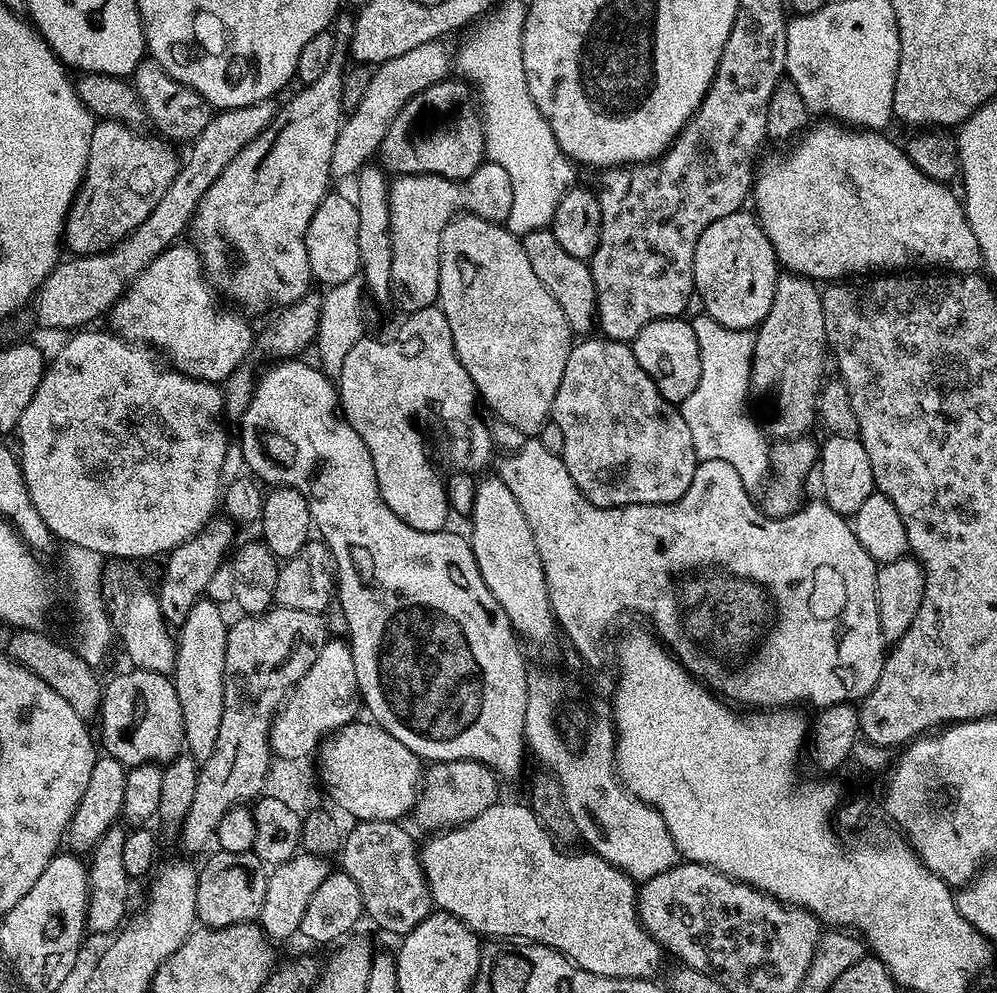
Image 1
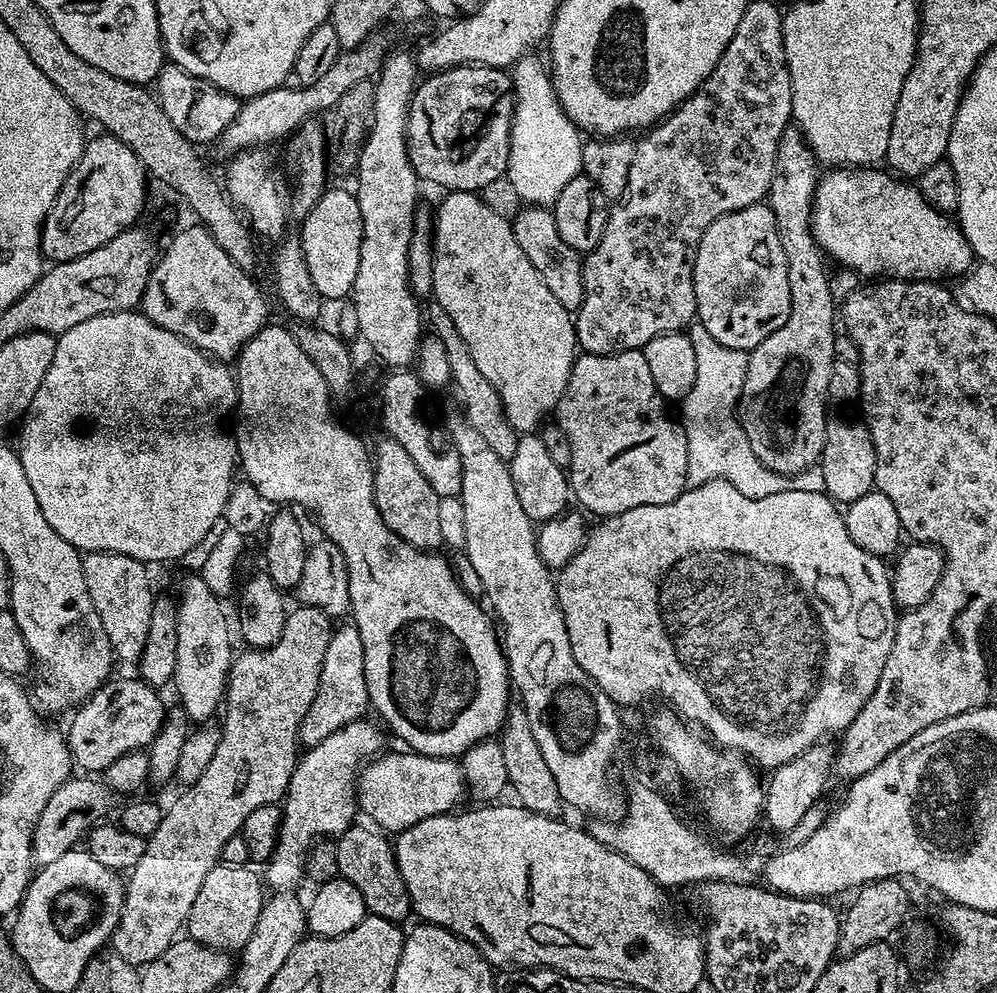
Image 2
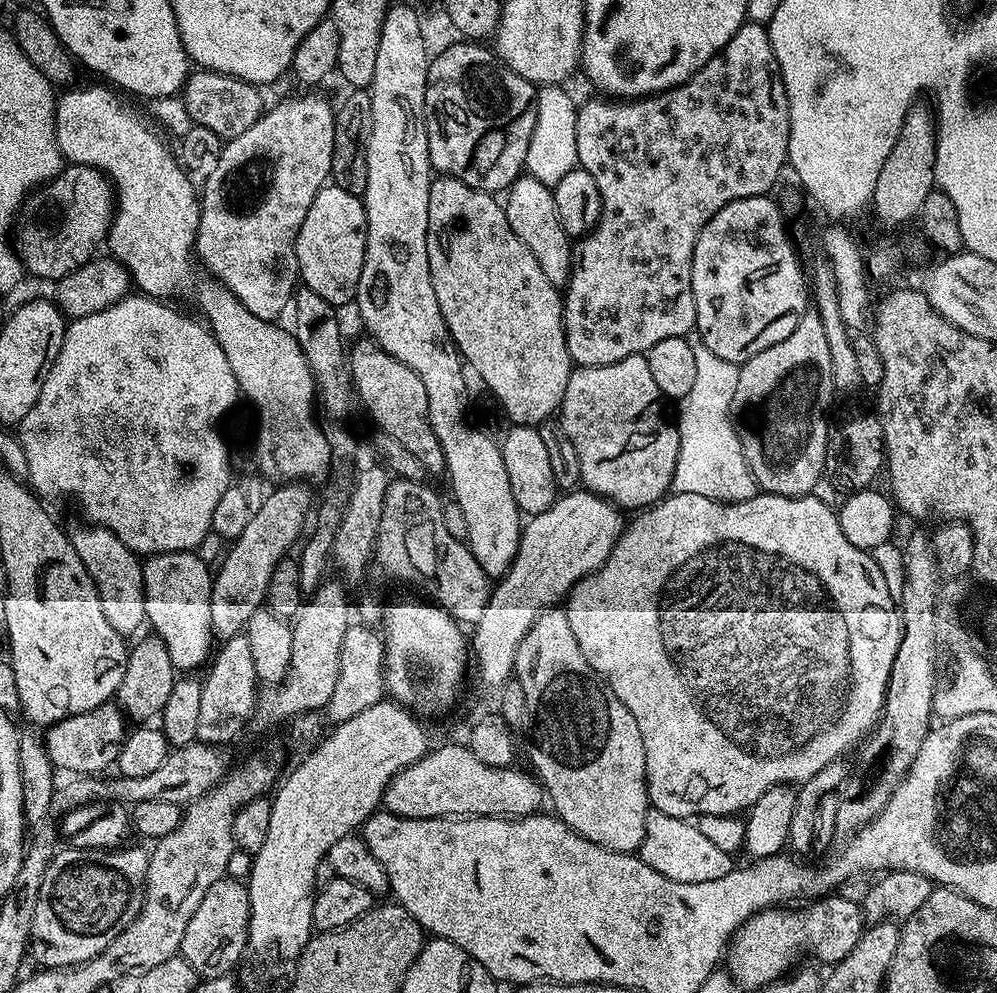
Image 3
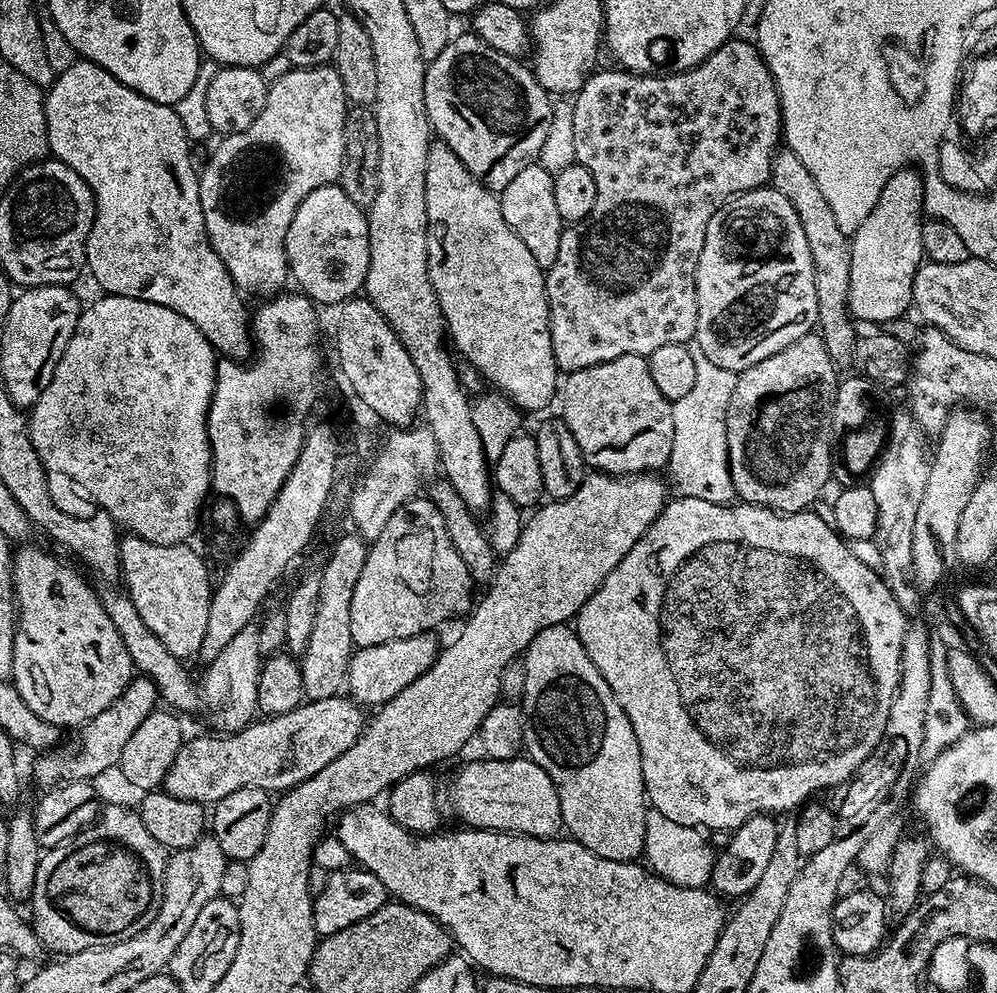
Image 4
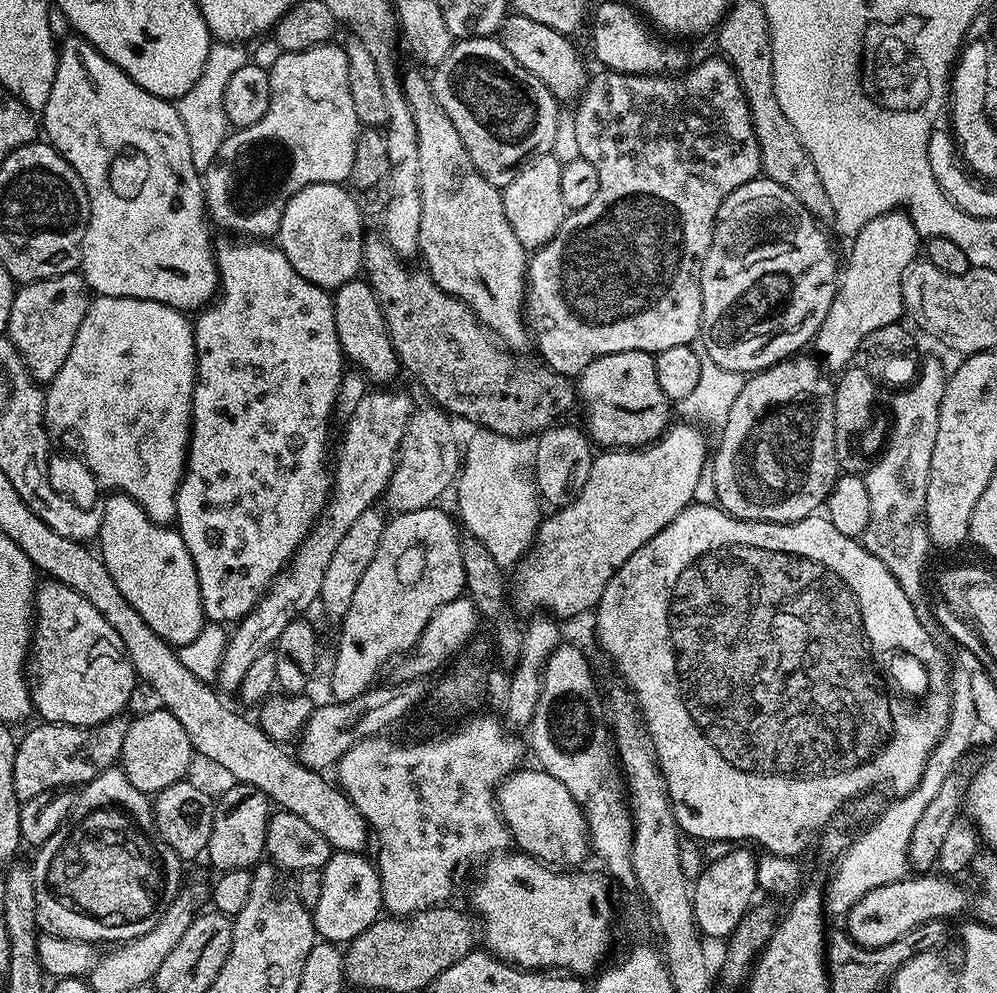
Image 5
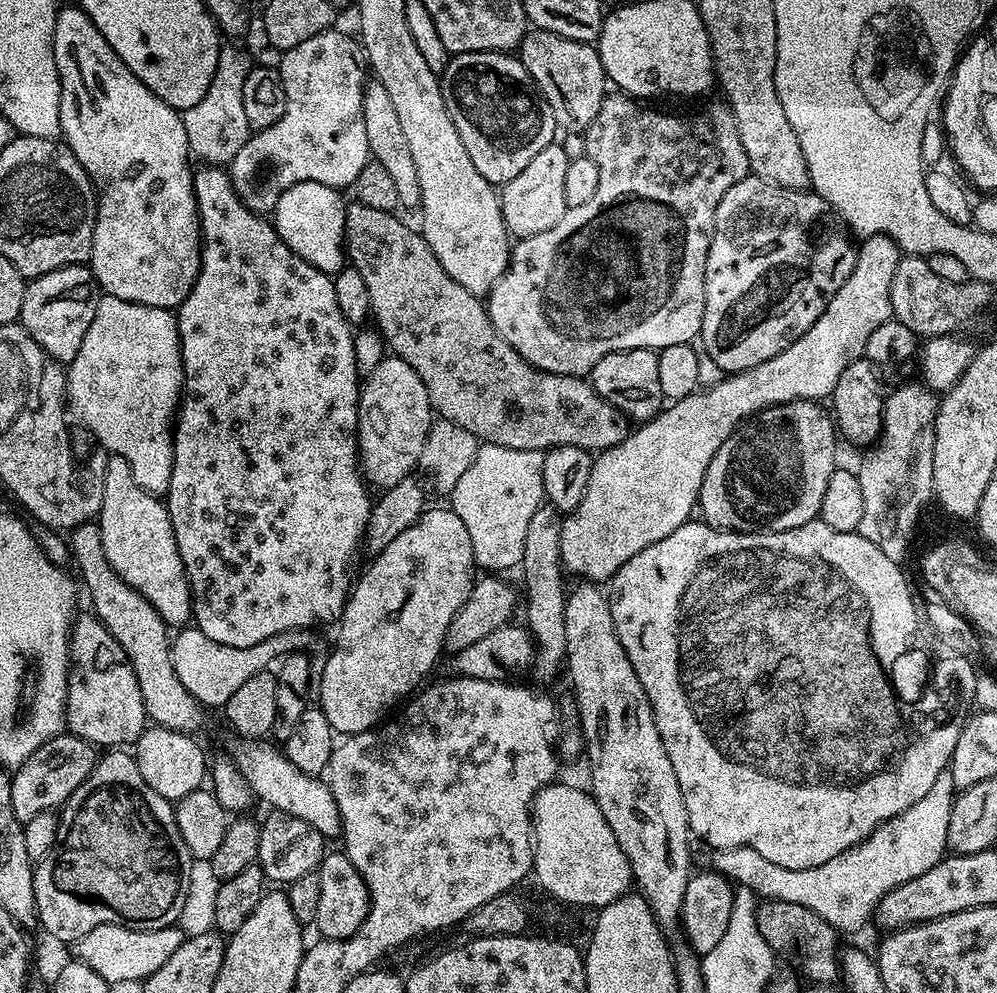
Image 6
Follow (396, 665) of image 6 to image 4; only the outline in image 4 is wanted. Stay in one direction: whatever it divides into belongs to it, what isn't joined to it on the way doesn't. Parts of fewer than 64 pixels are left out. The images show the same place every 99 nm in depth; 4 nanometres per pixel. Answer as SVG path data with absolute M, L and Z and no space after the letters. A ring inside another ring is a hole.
M427 498L408 500L386 522L382 534L371 541L366 566L354 586L354 598L350 601L350 634L356 648L378 646L382 642L408 640L414 634L436 630L439 624L452 620L455 616L467 617L474 607L472 596L474 581L466 563L455 550L442 514L435 508L434 502Z

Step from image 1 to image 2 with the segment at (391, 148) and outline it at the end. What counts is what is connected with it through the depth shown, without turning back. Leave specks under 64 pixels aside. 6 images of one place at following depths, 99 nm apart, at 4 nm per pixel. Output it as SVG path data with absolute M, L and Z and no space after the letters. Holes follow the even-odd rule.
M463 64L457 68L448 68L444 72L433 72L424 79L419 81L416 91L412 93L412 105L408 108L408 157L412 168L421 181L429 180L430 183L437 184L438 187L448 192L479 193L484 190L480 188L490 187L499 176L501 179L508 170L508 142L512 131L512 109L514 107L512 77L502 68L487 68L485 64Z

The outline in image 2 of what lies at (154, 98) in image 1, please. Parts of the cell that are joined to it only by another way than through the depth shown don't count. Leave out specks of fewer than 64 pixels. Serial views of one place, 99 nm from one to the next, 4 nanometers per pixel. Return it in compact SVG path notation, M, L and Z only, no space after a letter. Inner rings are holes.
M171 62L165 63L164 69L156 76L154 95L160 101L162 110L173 122L175 129L180 130L195 146L208 144L211 140L212 143L219 141L226 126L234 122L242 103L241 97L230 94Z

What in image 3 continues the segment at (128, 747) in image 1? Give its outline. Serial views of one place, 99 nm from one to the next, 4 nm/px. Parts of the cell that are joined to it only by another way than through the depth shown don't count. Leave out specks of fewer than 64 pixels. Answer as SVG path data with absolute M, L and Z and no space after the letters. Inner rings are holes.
M109 702L86 714L74 714L56 724L47 725L43 733L44 748L52 767L61 773L100 774L103 768L112 768L116 763L126 735L126 716L115 703Z

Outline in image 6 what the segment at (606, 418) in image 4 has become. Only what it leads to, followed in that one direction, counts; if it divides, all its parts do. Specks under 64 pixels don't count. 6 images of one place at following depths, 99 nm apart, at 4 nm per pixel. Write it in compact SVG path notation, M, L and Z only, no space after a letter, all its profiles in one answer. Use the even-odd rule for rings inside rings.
M650 348L618 350L606 354L593 366L590 381L601 398L608 400L617 411L623 413L632 422L652 419L666 404L658 378L658 355Z

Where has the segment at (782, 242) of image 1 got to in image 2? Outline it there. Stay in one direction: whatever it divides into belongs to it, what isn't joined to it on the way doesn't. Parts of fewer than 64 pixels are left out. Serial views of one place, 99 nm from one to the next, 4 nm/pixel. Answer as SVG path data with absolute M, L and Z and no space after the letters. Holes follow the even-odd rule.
M836 166L816 182L812 236L829 261L837 260L844 268L864 278L939 281L940 276L963 278L974 267L970 242L959 223L940 212L920 193L919 187L880 166Z

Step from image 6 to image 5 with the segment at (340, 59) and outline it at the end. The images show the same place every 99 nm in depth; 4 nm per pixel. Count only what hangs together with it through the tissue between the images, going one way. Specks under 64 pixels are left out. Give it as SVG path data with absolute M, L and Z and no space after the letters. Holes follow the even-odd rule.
M336 42L319 44L310 50L298 50L297 52L280 52L277 57L277 60L273 64L270 64L270 71L268 73L272 93L270 94L270 106L266 110L266 114L258 122L254 122L254 126L246 126L245 128L229 131L225 140L222 142L221 149L218 150L217 156L210 163L209 168L202 173L202 179L204 181L204 203L211 223L217 229L219 229L218 227L224 228L220 230L228 234L235 234L240 238L275 237L280 230L282 214L286 210L286 202L290 202L290 198L294 194L298 194L298 190L302 190L311 184L343 185L350 174L350 166L354 166L354 146L358 142L362 131L358 114L354 114L354 101L350 98L350 74L346 74L348 59L346 58L343 47L339 43L337 45Z

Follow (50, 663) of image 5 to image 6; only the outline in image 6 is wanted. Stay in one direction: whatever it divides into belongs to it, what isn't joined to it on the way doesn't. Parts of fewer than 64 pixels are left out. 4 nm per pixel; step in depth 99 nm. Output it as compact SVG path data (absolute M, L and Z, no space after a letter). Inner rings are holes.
M77 615L70 629L68 693L64 703L67 727L72 730L88 728L88 743L104 750L113 746L135 745L146 727L142 690L138 690L134 670L122 646L114 642L110 630L106 630L106 626L102 626L95 615L87 615Z

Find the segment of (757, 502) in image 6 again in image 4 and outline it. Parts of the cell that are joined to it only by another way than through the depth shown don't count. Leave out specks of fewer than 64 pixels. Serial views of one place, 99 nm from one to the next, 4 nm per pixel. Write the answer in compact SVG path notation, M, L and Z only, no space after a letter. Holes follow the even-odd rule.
M809 334L798 338L786 350L778 350L778 354L770 354L770 358L762 358L754 366L739 373L736 377L734 394L730 394L730 406L726 410L726 430L728 431L728 465L734 482L737 497L745 504L757 504L763 508L773 508L776 512L803 512L813 507L812 503L824 492L824 487L832 480L832 403L836 397L838 383L838 365L826 354L826 346L818 334Z

